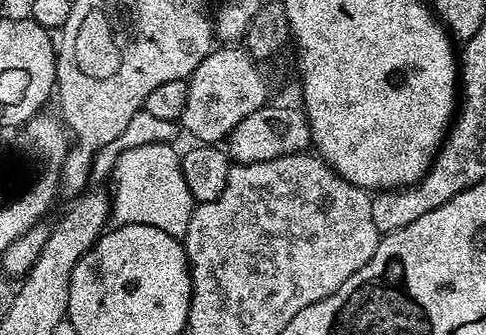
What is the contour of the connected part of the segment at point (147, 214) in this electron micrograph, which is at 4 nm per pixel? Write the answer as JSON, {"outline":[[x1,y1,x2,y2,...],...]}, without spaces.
{"outline":[[165,142,149,143,148,146,133,147,125,151,115,160,113,180,115,179,115,193,110,194,111,215,116,226,148,225,165,231,170,237,182,238,189,227,189,219,193,215,197,204,189,191,189,183,185,183,183,162,180,150,175,150,174,144]]}

